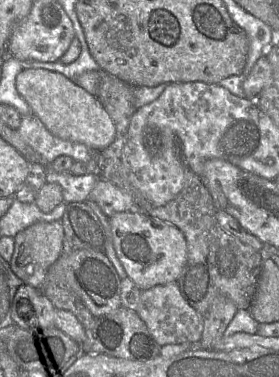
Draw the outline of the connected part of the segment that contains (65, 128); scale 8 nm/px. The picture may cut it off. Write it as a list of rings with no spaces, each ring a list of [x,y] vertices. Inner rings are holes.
[[[25,66],[16,77],[16,89],[46,129],[54,136],[82,143],[97,152],[115,139],[115,125],[99,100],[61,73]]]

